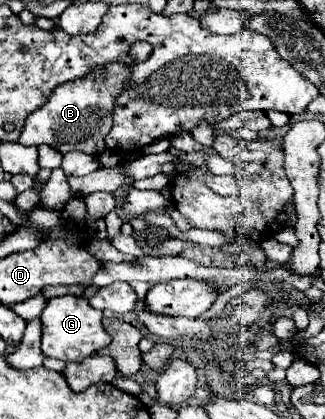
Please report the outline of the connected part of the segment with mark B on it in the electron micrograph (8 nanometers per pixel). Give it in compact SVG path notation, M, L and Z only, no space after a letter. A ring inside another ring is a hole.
M108 62L108 66L92 68L90 74L84 78L64 82L64 86L58 86L40 110L34 110L26 118L26 126L18 142L24 146L50 144L62 154L70 150L82 150L88 154L104 152L104 138L112 128L116 98L122 94L124 86L128 86L128 78L132 78L132 70L128 70L128 64Z

